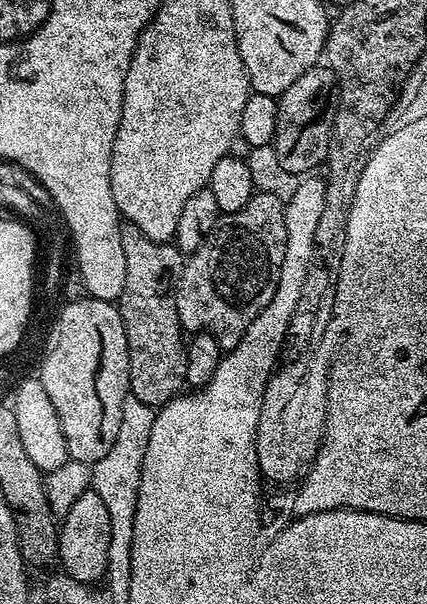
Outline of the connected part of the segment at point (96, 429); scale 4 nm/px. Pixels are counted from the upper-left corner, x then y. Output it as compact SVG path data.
M88 296L76 303L66 303L62 308L64 310L55 322L55 343L43 367L37 370L37 376L41 384L45 384L45 392L49 392L53 408L57 408L57 420L61 420L61 432L65 432L68 459L92 467L97 460L101 460L101 456L105 456L105 452L109 452L109 448L113 448L117 428L121 428L121 404L125 404L125 396L131 388L127 337L115 302Z

